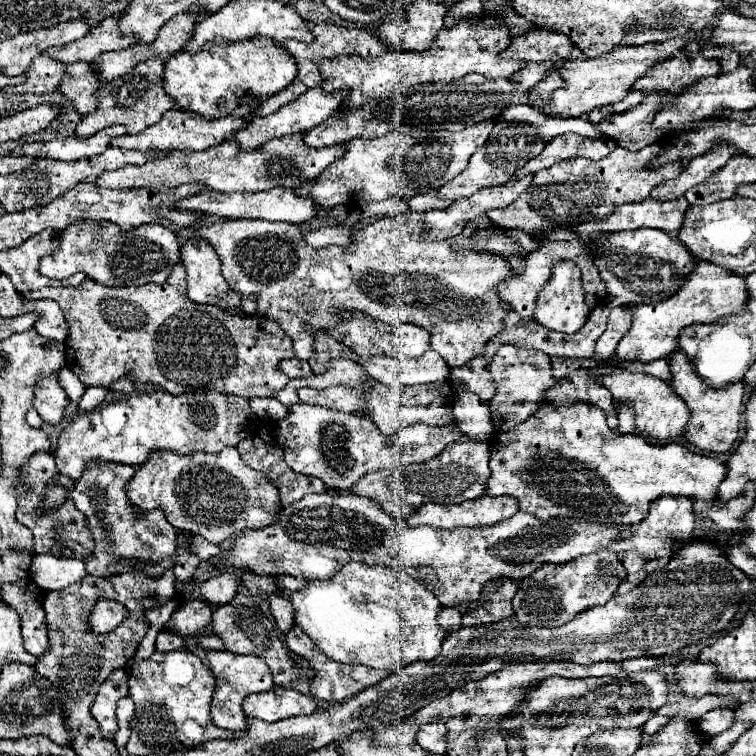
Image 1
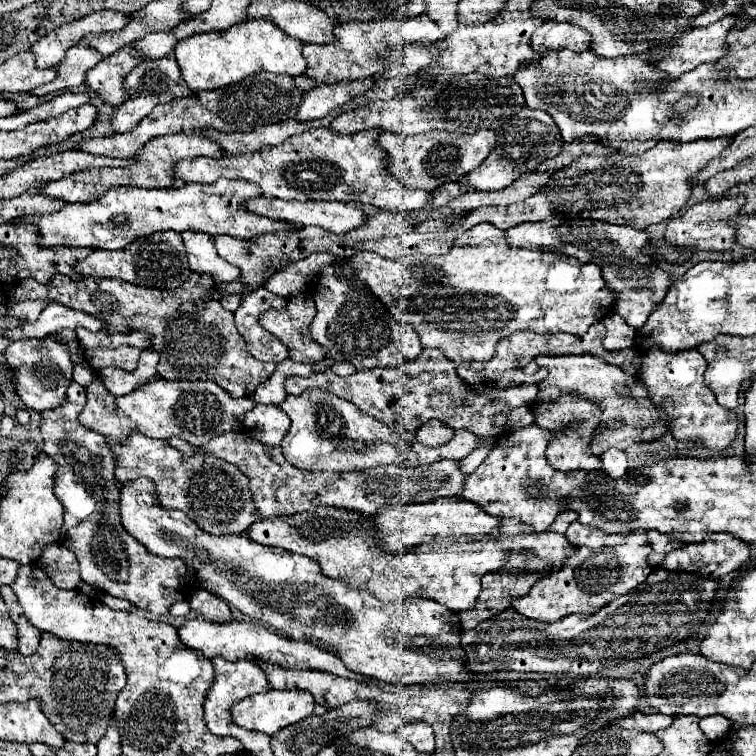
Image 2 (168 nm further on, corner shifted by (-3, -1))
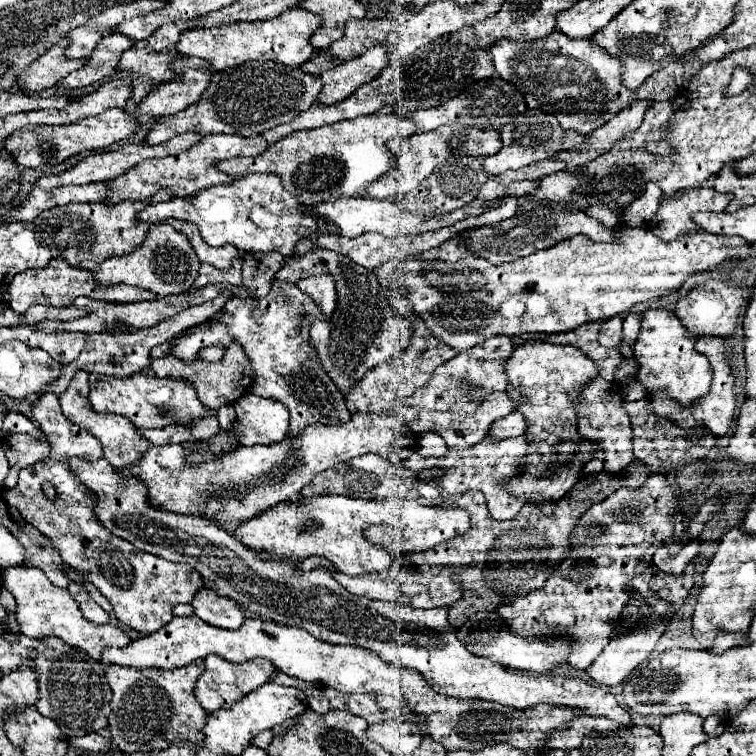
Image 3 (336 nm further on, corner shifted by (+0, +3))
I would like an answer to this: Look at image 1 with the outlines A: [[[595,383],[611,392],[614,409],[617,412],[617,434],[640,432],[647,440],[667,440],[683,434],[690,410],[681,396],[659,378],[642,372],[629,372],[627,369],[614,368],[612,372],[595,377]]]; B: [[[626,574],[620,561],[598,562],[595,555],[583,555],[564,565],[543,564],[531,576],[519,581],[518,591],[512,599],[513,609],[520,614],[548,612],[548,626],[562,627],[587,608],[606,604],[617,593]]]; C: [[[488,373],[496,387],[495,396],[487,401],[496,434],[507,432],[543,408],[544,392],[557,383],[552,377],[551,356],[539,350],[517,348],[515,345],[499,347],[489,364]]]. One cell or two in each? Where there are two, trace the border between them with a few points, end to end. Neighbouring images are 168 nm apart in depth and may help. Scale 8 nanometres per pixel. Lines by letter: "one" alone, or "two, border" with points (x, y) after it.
A: two, border (614, 405), (626, 404), (631, 409), (634, 414), (634, 426), (636, 428)
B: one
C: one

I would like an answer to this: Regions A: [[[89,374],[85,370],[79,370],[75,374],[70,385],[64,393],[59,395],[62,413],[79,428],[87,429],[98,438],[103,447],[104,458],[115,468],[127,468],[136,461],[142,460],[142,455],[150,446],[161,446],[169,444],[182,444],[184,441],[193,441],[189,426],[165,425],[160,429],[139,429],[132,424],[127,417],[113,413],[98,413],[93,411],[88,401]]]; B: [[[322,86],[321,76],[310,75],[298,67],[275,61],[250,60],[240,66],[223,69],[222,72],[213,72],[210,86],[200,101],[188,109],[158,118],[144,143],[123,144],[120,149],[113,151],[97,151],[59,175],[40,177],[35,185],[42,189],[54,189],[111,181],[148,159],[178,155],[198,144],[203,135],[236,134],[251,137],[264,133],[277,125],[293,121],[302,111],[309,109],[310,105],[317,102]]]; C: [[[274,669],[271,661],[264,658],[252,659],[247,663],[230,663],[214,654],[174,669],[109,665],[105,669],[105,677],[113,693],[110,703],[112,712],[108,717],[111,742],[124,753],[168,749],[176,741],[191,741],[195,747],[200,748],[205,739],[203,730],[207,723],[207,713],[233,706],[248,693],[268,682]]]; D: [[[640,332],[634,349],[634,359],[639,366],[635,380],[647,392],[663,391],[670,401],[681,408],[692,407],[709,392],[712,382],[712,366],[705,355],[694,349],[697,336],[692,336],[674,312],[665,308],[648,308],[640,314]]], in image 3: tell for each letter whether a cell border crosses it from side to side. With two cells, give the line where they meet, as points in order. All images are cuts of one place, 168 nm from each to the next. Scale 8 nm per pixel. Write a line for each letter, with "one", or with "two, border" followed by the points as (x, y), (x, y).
A: two, border (137, 428), (136, 431), (152, 445)
B: two, border (202, 135), (198, 131), (187, 131), (176, 134), (161, 143), (144, 143)
C: two, border (204, 660), (204, 667), (195, 682), (193, 693), (199, 704), (207, 712)
D: one

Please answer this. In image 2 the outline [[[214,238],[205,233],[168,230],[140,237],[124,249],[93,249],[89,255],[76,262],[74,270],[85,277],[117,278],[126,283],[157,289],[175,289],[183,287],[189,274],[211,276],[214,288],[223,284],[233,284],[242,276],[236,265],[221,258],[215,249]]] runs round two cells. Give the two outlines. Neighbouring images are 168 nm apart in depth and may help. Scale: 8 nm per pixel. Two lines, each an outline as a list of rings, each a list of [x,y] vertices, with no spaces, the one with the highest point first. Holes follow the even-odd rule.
[[[168,230],[140,237],[124,249],[93,249],[89,255],[76,262],[74,270],[85,277],[117,278],[126,283],[157,289],[175,289],[183,287],[191,270],[188,265],[183,240],[178,231]]]
[[[182,231],[180,235],[192,273],[211,276],[214,288],[223,284],[233,284],[240,279],[240,269],[217,254],[213,237],[193,231]]]

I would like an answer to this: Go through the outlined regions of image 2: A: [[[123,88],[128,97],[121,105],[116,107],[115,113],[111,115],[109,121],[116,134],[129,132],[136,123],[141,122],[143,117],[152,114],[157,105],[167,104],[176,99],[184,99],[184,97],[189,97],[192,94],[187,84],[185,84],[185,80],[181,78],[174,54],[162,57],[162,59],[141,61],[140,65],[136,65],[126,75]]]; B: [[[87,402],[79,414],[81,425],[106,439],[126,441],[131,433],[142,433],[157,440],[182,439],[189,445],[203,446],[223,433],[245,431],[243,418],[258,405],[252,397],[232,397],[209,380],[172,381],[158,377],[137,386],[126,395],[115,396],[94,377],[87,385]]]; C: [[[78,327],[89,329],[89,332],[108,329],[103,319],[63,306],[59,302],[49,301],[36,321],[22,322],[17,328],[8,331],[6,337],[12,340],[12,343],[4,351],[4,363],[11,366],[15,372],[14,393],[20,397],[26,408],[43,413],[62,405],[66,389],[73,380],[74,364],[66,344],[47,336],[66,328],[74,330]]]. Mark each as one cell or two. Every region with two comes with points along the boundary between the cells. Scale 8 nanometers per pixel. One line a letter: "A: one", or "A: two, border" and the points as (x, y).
A: one
B: one
C: two, border (46, 337), (20, 338), (12, 342)

